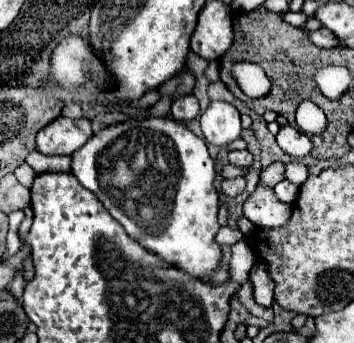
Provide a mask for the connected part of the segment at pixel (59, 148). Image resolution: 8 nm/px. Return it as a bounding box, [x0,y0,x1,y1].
[36,117,92,155]

